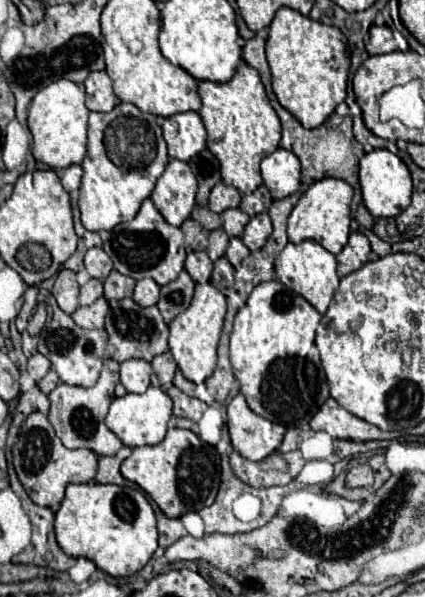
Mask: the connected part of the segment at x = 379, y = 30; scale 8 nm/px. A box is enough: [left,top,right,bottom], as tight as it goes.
[366,27,409,55]

